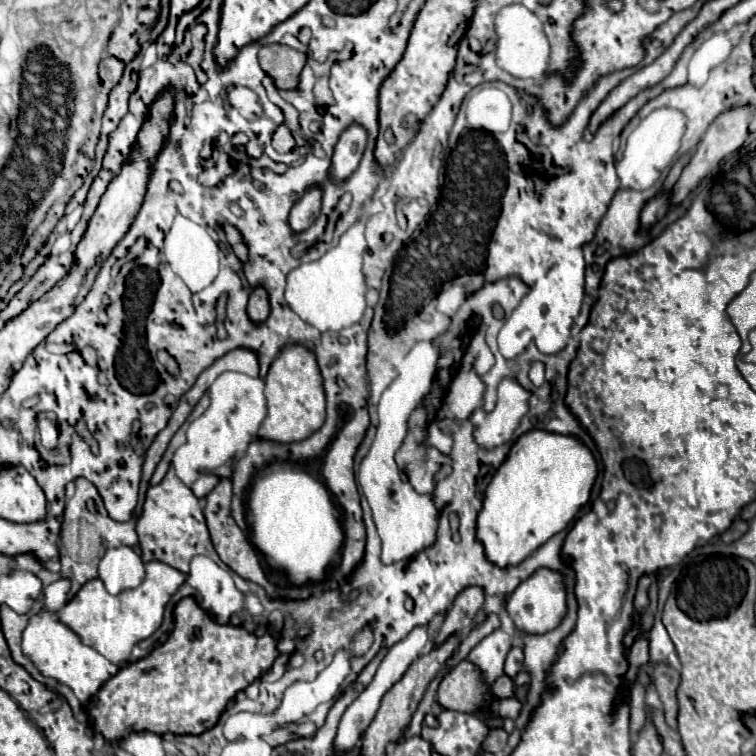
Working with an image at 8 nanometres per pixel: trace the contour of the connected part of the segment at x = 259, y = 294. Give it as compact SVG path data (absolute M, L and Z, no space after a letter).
M256 288L250 296L248 302L248 318L254 324L262 324L270 314L270 304L268 304L268 294L264 288Z

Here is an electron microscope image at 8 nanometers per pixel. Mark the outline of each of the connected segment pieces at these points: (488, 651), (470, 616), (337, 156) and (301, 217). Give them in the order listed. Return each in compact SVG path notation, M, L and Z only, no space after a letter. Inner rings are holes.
M498 628L470 652L468 660L474 662L484 672L484 680L492 684L496 678L504 674L504 658L512 646L514 638L506 634L502 628Z
M474 586L474 588L466 588L464 592L460 592L446 614L442 628L438 630L438 634L434 638L434 646L442 644L442 640L446 640L446 636L452 636L454 632L460 632L460 630L470 632L470 628L474 626L474 618L482 606L484 606L482 588Z
M350 126L342 132L338 144L334 146L334 156L330 164L330 178L336 184L342 184L360 164L362 152L366 146L366 130L362 126Z
M310 188L290 210L288 216L288 224L292 228L292 232L304 232L306 228L312 226L312 222L316 220L316 216L320 214L320 188Z

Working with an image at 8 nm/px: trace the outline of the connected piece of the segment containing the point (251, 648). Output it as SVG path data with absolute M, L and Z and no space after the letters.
M182 598L174 608L174 630L168 640L154 648L146 658L140 658L128 666L122 666L116 676L112 676L92 698L88 708L88 716L94 720L94 730L102 734L108 742L118 744L132 730L134 732L154 732L154 734L202 734L210 730L220 714L224 712L228 700L234 698L236 692L244 690L256 678L260 678L266 670L270 670L276 650L278 638L264 634L256 638L252 632L246 632L242 626L222 626L214 622L214 618L198 606L194 598Z

